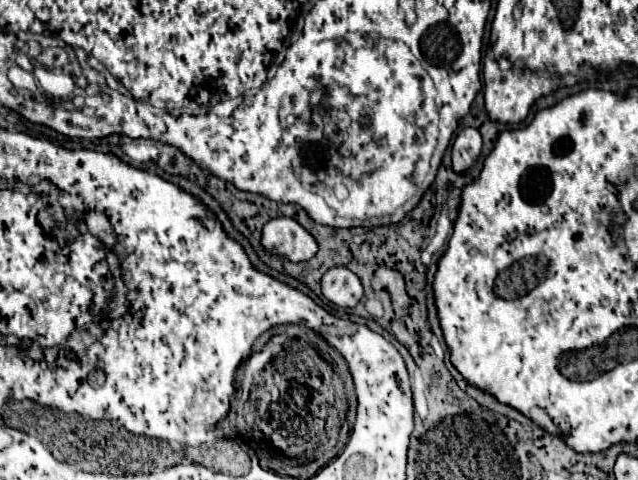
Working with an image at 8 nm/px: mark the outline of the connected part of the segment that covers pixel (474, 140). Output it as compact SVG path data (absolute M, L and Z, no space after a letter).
M465 126L463 130L459 130L459 134L455 136L453 146L451 146L451 158L453 158L455 172L463 172L469 166L473 166L479 152L481 152L479 130L473 126Z

